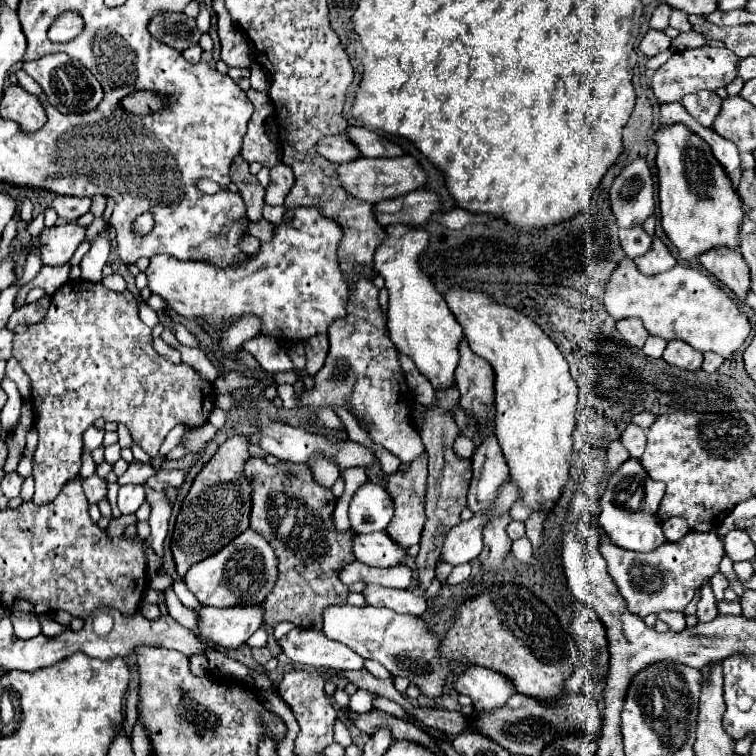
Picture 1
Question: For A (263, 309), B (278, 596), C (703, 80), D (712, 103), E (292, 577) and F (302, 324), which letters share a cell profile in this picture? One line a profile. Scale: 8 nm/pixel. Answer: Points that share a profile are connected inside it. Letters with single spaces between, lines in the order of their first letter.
A F
B E
C
D

